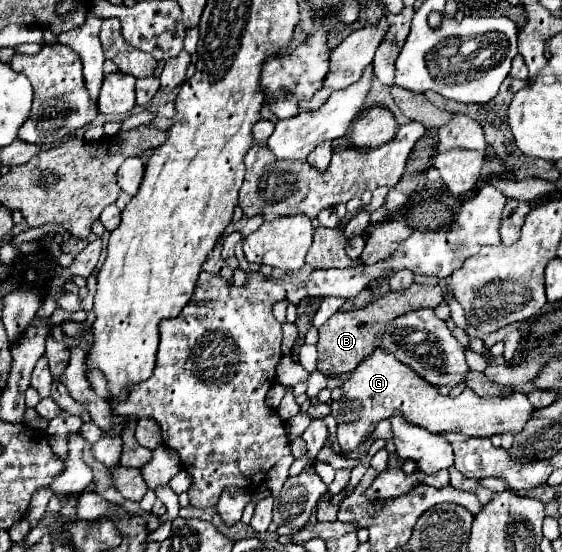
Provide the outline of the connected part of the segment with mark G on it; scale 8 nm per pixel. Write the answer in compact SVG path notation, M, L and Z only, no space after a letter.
M375 350L369 358L365 358L353 372L351 378L341 386L343 388L343 398L337 402L331 402L331 414L335 416L339 428L337 428L337 442L341 446L341 450L353 450L363 436L371 430L371 426L375 426L377 422L389 418L395 410L403 412L403 416L411 422L417 424L433 434L439 432L463 432L467 436L491 436L491 434L501 434L501 432L511 432L517 434L523 430L527 418L531 416L531 412L535 410L531 406L531 402L527 400L527 396L523 392L513 392L511 396L505 398L497 398L497 396L477 396L471 388L465 388L461 394L451 396L451 394L441 394L439 388L435 388L433 384L427 384L417 372L413 372L409 366L399 364L399 360L391 354L385 354L383 350Z

